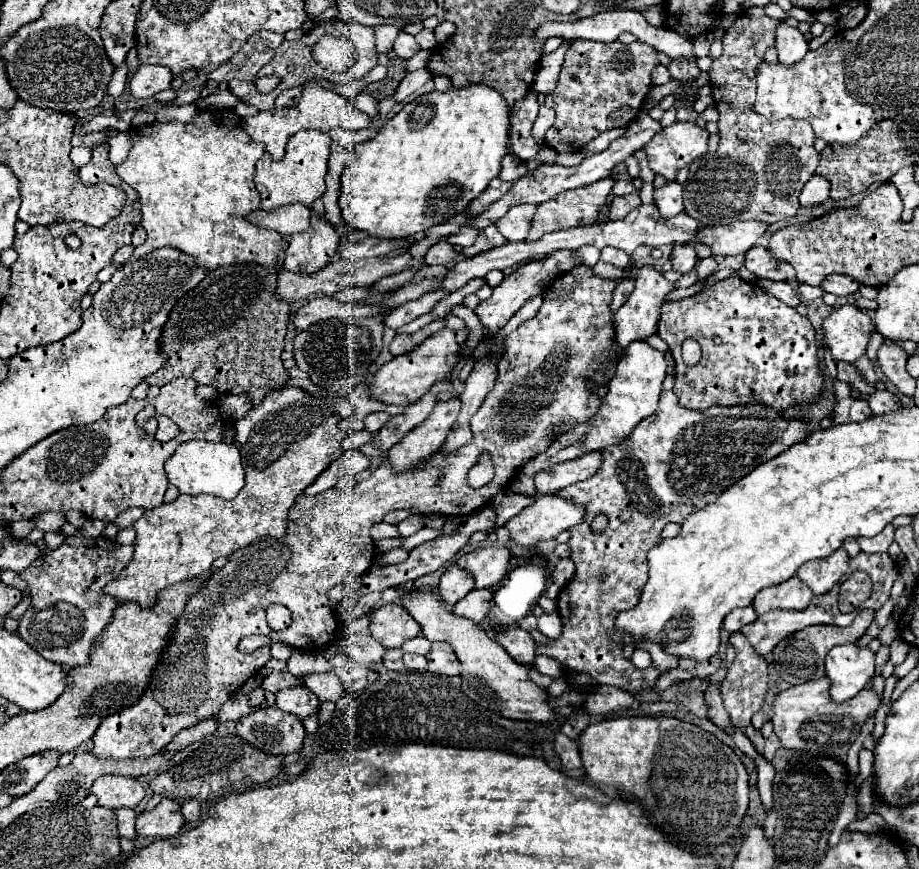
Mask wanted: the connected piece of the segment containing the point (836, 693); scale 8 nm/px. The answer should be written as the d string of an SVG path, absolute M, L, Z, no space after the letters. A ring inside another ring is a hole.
M838 644L826 656L826 676L832 680L830 696L834 702L854 698L874 676L874 652L866 646Z

